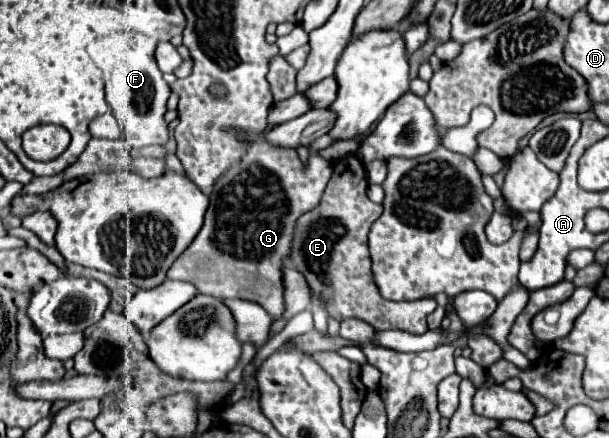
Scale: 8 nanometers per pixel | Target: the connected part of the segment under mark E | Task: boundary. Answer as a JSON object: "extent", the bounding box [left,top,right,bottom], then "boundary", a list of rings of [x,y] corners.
{"extent":[292,157,436,333],"boundary":[[[344,157],[342,161],[334,161],[334,173],[332,179],[328,181],[322,201],[318,207],[314,207],[312,211],[304,213],[302,217],[298,217],[298,225],[294,231],[294,239],[292,239],[292,265],[304,275],[308,287],[310,287],[310,295],[312,297],[322,297],[322,301],[326,301],[326,311],[330,317],[334,317],[336,321],[344,321],[344,319],[360,319],[366,321],[370,325],[374,325],[376,329],[384,331],[384,329],[402,329],[408,333],[426,333],[428,325],[426,325],[426,317],[436,309],[436,301],[434,299],[418,299],[418,301],[388,301],[384,297],[380,297],[378,285],[372,279],[372,269],[370,269],[370,251],[368,251],[368,231],[370,225],[378,219],[378,215],[382,213],[382,205],[372,203],[366,197],[366,171],[364,165],[358,157]]]}

